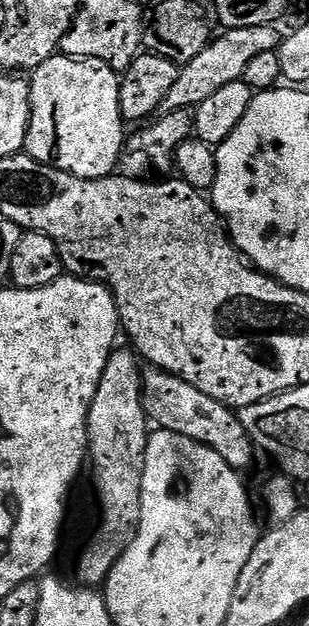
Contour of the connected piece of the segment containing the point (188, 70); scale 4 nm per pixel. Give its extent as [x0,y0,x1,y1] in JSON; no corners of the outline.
[159,25,282,115]

